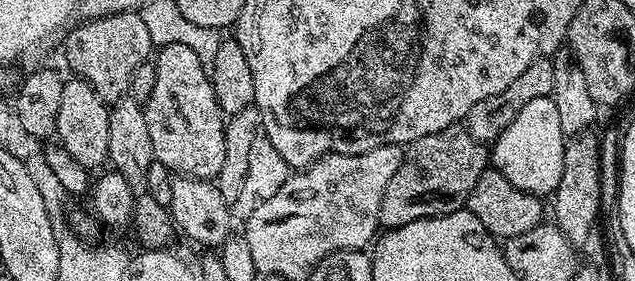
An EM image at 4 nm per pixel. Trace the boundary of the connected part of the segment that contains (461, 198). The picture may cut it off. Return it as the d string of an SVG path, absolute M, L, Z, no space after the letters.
M461 124L443 128L443 132L431 132L408 143L404 151L403 164L391 176L391 184L383 192L383 204L379 204L379 223L385 230L462 209L468 203L471 188L475 188L475 180L491 166L486 143L475 140Z

